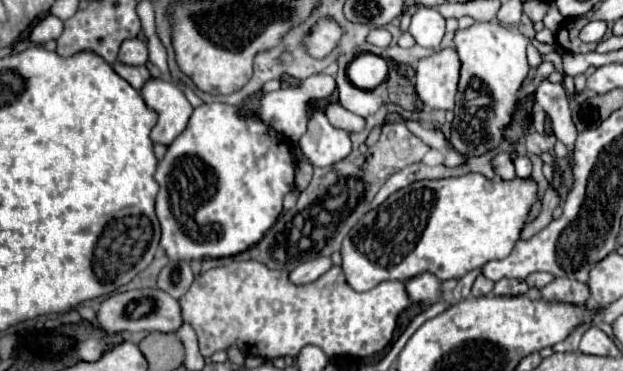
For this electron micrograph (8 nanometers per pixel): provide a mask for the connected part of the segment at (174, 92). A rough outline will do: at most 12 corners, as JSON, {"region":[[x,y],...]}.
{"region":[[163,78],[141,88],[159,114],[151,140],[169,146],[185,130],[193,106],[177,84]]}

